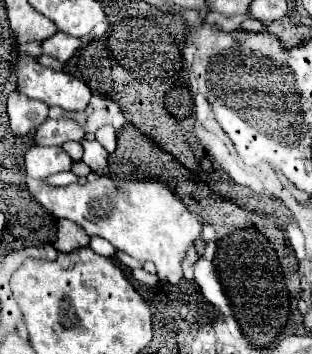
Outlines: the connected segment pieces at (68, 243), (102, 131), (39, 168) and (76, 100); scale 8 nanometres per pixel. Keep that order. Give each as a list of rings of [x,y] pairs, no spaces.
[[[57,220],[57,240],[53,242],[53,246],[59,252],[71,252],[73,248],[85,244],[89,244],[89,236],[79,224],[71,220]]]
[[[103,126],[103,128],[99,128],[99,130],[95,132],[95,136],[97,136],[97,142],[103,144],[109,152],[115,150],[115,130],[113,130],[113,126]]]
[[[33,146],[25,154],[25,170],[35,180],[43,180],[51,174],[71,170],[71,164],[73,160],[59,146],[53,146],[53,148]]]
[[[19,54],[15,72],[19,92],[45,102],[47,106],[59,106],[63,110],[85,110],[89,104],[91,90],[85,82],[67,72],[41,66],[35,56]]]

